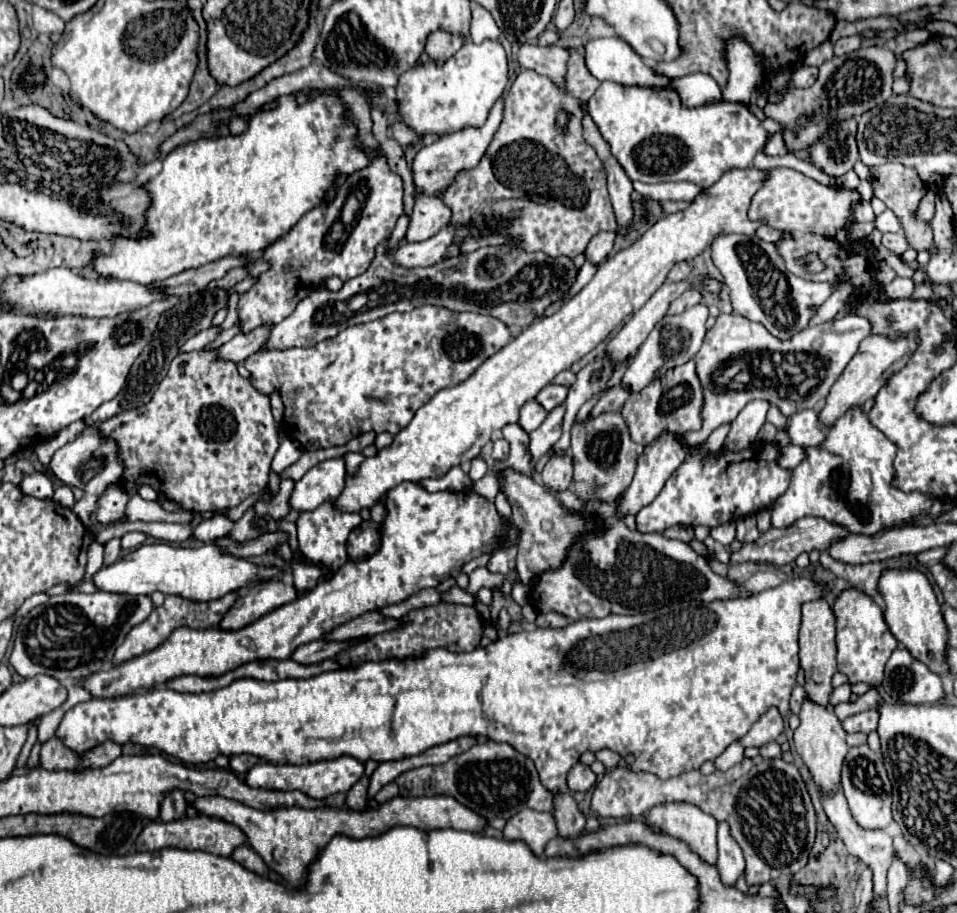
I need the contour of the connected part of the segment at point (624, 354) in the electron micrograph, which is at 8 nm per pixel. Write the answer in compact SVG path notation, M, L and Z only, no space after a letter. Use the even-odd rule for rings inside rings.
M686 280L672 284L666 282L638 312L634 312L634 316L606 346L606 352L614 352L614 368L618 368L638 352L650 330L658 324L658 320L662 320L662 316L666 316L670 302L676 300L686 288L690 288Z

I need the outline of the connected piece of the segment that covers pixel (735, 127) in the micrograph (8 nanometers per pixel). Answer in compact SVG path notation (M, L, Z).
M602 82L588 102L588 114L594 124L598 124L598 132L602 132L602 138L610 144L612 156L620 162L630 180L646 184L684 180L710 188L710 184L716 184L724 172L730 172L730 168L750 168L754 156L768 140L768 132L762 122L748 110L746 104L722 100L700 108L686 108L680 104L680 98L672 88L640 88Z

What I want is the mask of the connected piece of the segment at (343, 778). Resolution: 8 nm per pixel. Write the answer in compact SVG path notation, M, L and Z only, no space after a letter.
M338 756L332 760L318 760L318 762L308 762L308 764L270 764L270 762L260 762L256 764L248 774L246 774L246 784L250 788L264 788L264 790L300 790L302 794L314 798L314 800L324 800L336 792L348 792L364 774L362 772L362 762L352 758L352 756Z

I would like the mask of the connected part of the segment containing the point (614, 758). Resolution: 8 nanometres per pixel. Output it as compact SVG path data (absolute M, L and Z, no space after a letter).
M600 750L600 752L596 752L596 758L610 770L610 768L618 766L618 762L620 762L622 756L618 752L612 752L612 750Z

